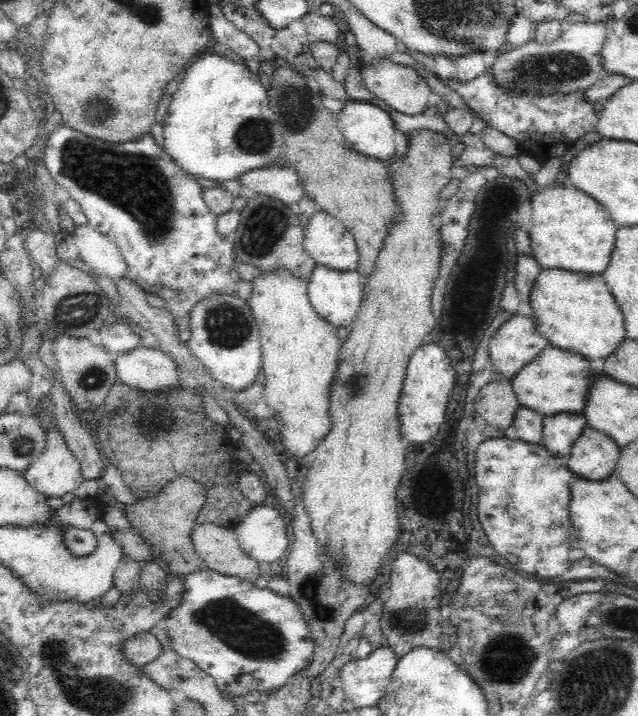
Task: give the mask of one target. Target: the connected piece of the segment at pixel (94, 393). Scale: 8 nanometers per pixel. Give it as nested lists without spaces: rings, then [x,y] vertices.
[[[55,336],[54,355],[64,388],[70,393],[73,404],[77,404],[79,410],[94,412],[104,402],[105,397],[112,390],[112,386],[120,382],[115,369],[116,356],[108,353],[104,346],[92,346],[84,338]]]

